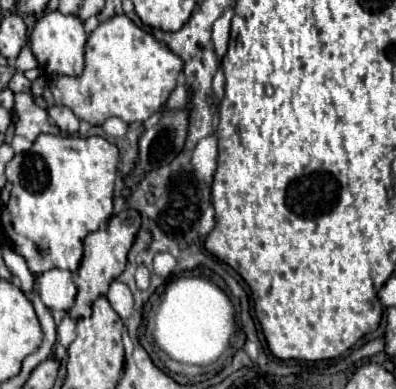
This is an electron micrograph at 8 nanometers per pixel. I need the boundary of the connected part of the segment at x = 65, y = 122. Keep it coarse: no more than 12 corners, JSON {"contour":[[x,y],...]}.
{"contour":[[50,106],[48,116],[64,134],[78,132],[78,118],[66,106]]}

